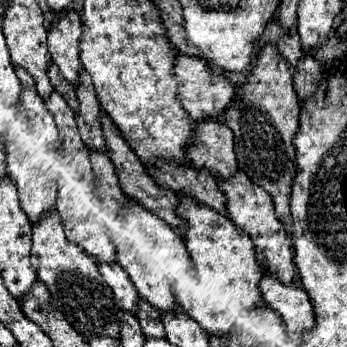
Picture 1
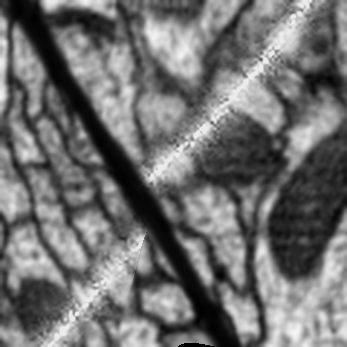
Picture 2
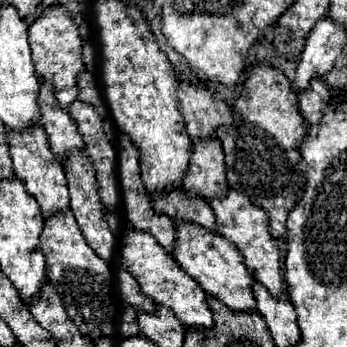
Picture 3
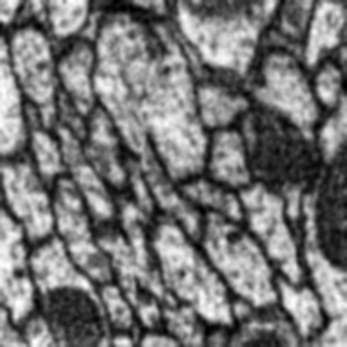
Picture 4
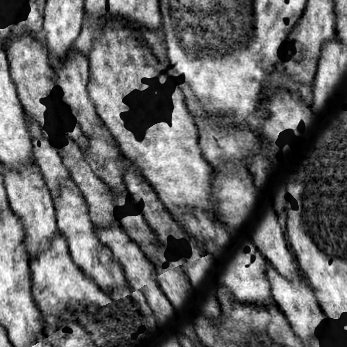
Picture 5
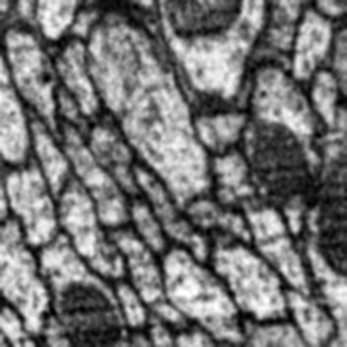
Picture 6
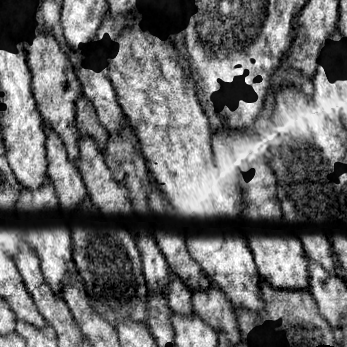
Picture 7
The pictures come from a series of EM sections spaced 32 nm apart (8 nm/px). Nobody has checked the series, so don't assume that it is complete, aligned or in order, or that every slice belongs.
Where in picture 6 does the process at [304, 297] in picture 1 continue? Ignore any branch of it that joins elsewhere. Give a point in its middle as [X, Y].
[316, 325]

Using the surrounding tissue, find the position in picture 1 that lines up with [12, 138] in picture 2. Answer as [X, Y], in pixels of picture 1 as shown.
[32, 118]

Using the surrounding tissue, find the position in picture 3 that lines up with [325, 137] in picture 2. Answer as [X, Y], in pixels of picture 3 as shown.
[336, 152]

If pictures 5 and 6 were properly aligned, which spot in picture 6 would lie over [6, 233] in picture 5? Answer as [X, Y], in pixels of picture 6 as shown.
[8, 231]

